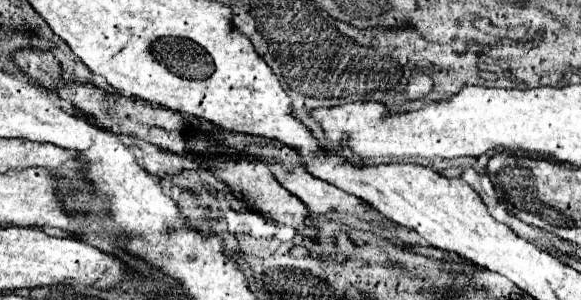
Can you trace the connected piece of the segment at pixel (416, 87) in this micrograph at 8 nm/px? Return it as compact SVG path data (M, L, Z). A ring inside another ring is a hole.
M412 72L412 76L408 78L408 86L406 86L408 100L420 100L420 98L424 98L432 90L432 84L434 82L432 82L430 74Z

